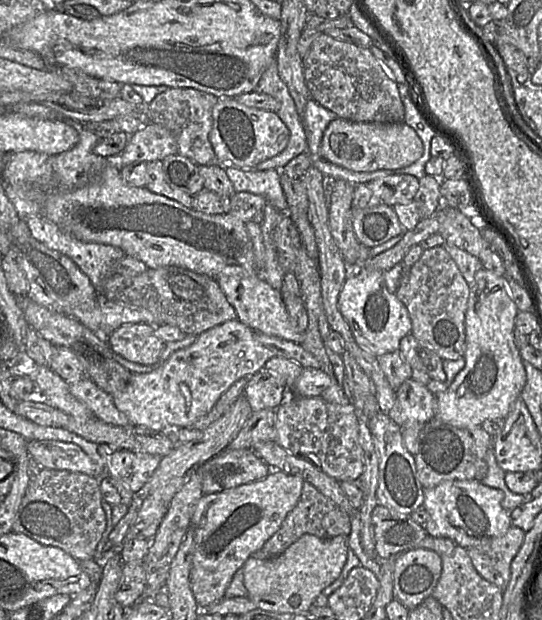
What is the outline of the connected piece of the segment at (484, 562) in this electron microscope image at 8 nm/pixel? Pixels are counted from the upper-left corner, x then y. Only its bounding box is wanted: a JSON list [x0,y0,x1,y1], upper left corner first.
[466,525,526,589]

